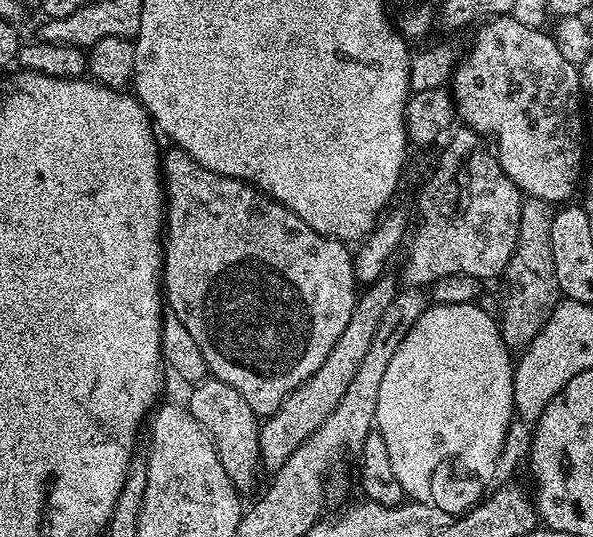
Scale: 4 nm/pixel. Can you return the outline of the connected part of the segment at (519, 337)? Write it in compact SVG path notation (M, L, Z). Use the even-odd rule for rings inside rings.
M525 197L521 202L519 235L515 251L503 274L505 294L500 294L499 324L503 343L511 351L523 351L557 310L563 294L555 279L555 255L551 255L551 223L554 206L538 197Z

